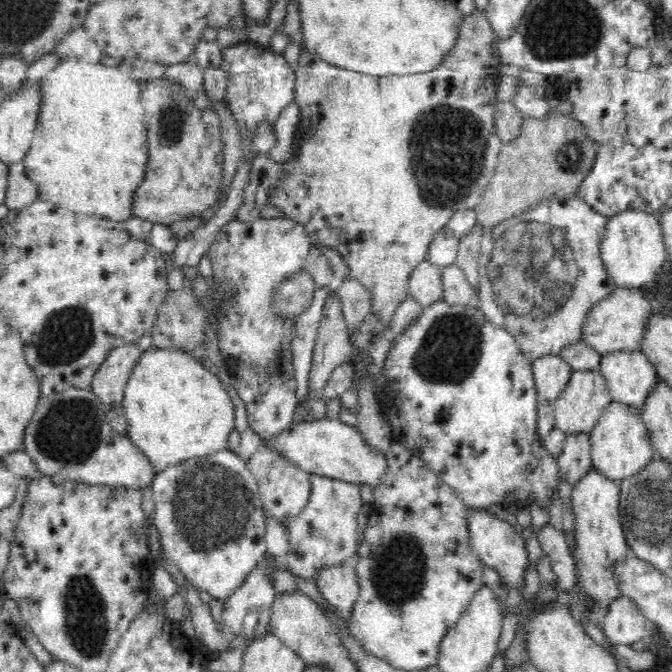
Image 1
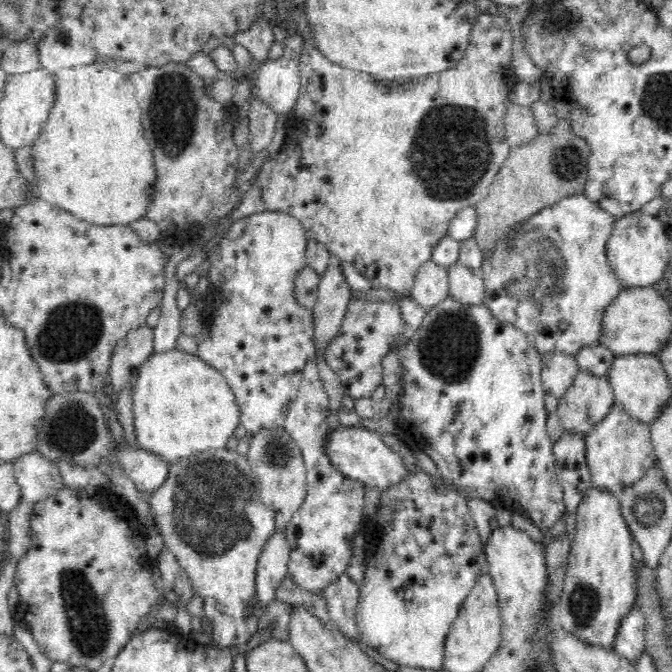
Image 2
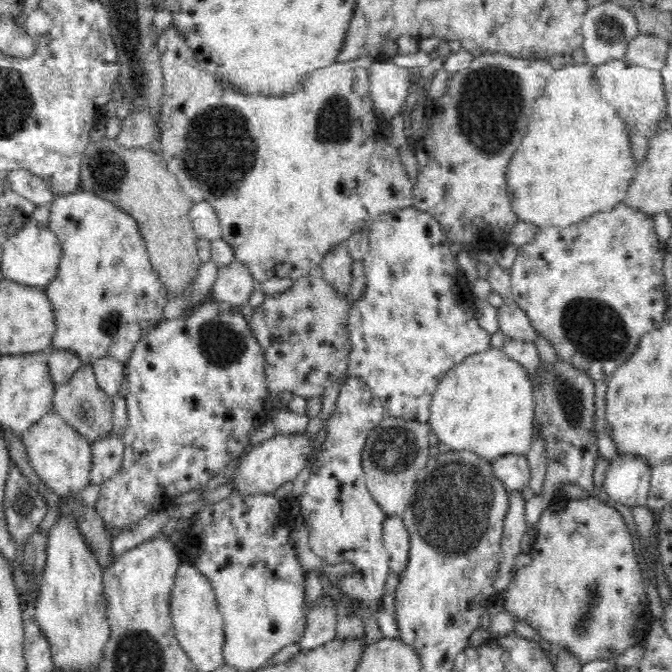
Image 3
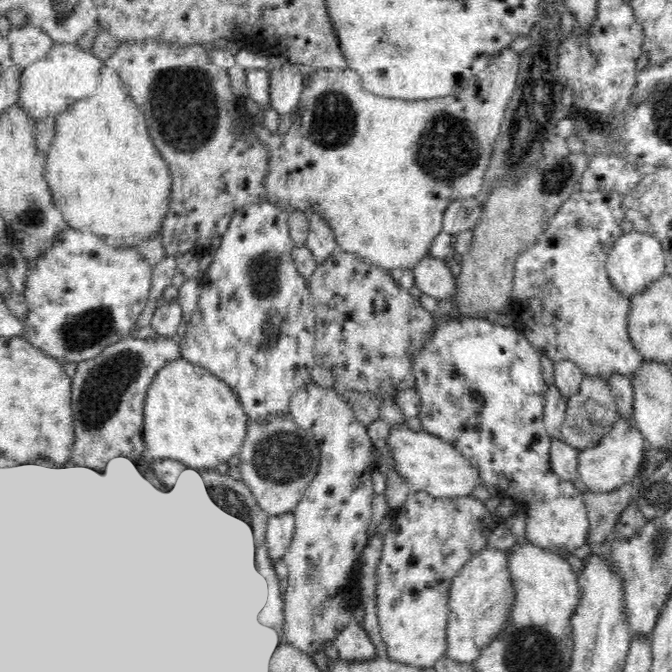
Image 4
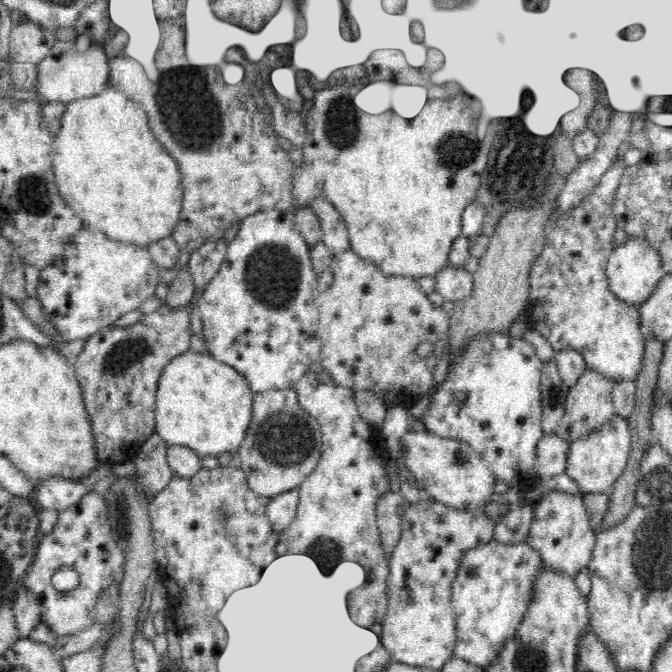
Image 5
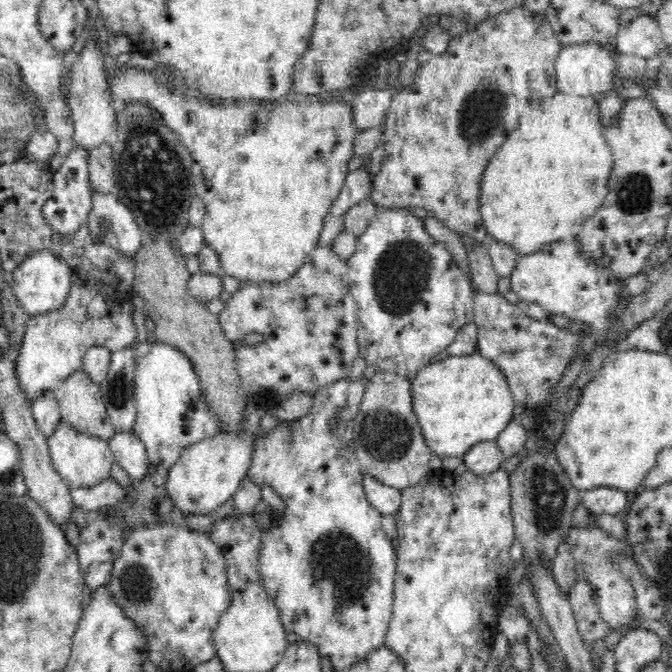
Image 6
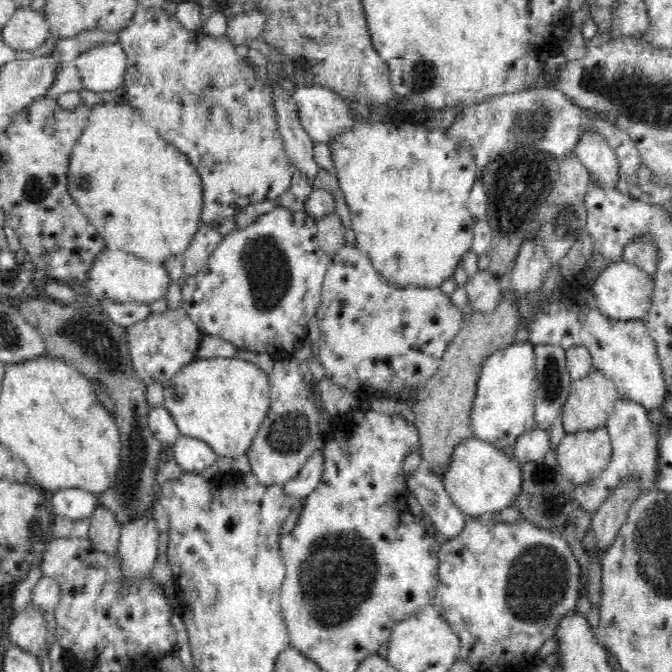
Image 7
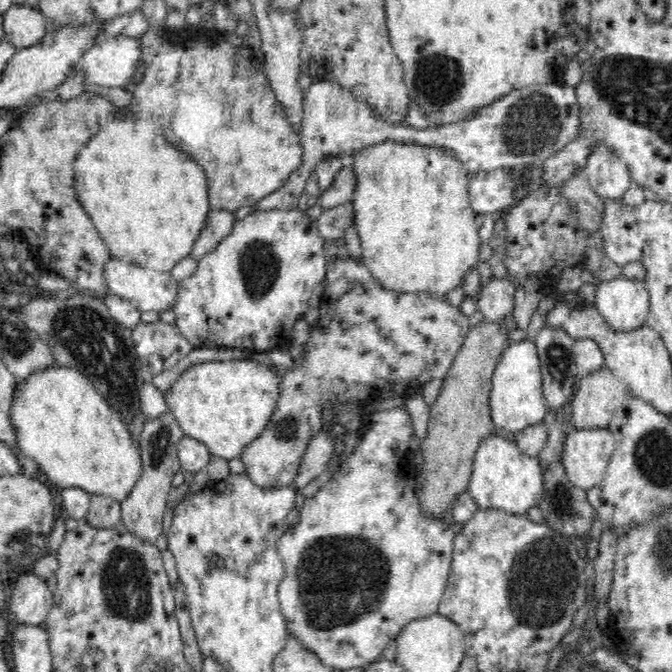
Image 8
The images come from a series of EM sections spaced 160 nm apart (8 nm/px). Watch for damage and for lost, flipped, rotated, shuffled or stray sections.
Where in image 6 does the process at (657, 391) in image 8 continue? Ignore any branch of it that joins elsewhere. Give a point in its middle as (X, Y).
(99, 307)

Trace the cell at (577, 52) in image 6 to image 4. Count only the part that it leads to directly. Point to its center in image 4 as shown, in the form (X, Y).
(67, 74)

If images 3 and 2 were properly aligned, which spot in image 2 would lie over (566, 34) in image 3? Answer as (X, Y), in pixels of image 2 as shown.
(105, 34)

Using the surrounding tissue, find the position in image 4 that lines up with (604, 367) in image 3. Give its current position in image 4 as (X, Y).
(66, 369)

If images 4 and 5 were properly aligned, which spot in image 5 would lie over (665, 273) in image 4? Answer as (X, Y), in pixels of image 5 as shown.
(667, 272)

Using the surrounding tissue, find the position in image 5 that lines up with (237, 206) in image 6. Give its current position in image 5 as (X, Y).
(434, 206)

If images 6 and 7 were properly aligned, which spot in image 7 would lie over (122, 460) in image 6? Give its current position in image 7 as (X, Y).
(549, 460)

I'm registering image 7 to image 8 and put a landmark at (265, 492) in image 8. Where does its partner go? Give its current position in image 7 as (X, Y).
(275, 491)

